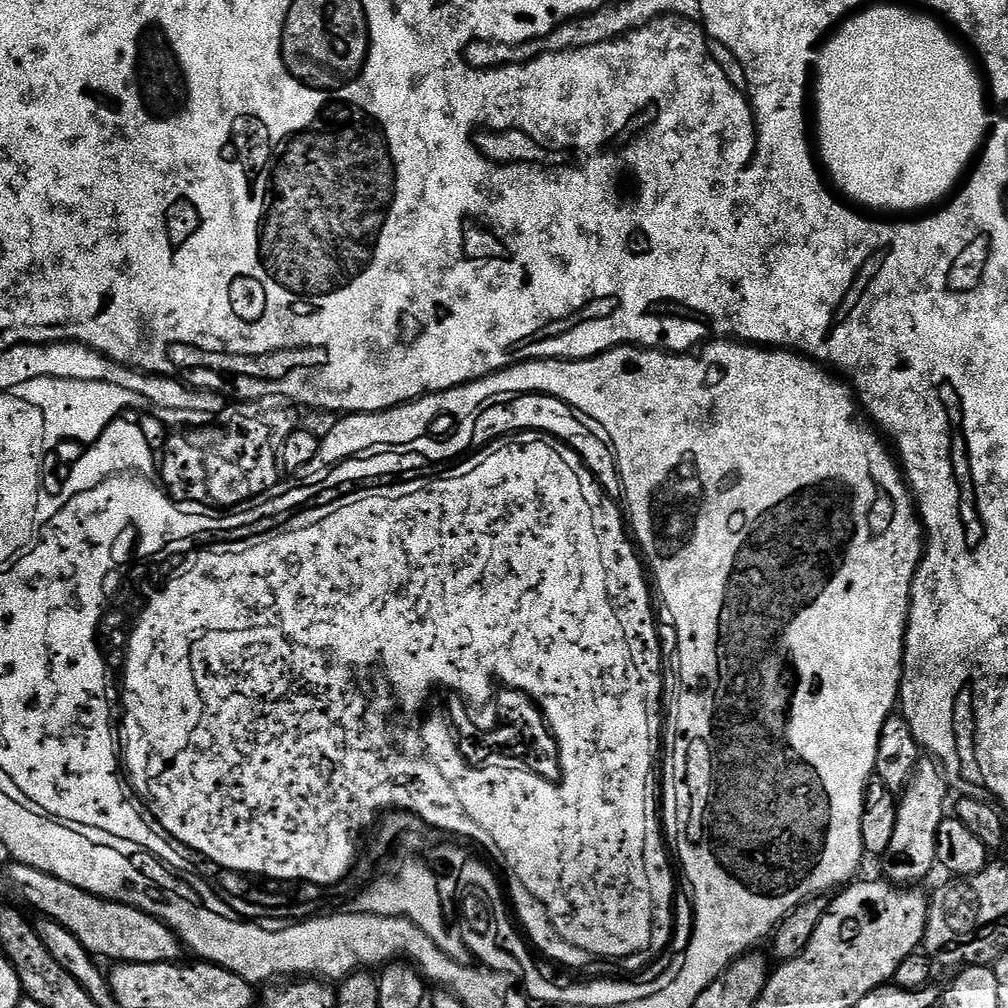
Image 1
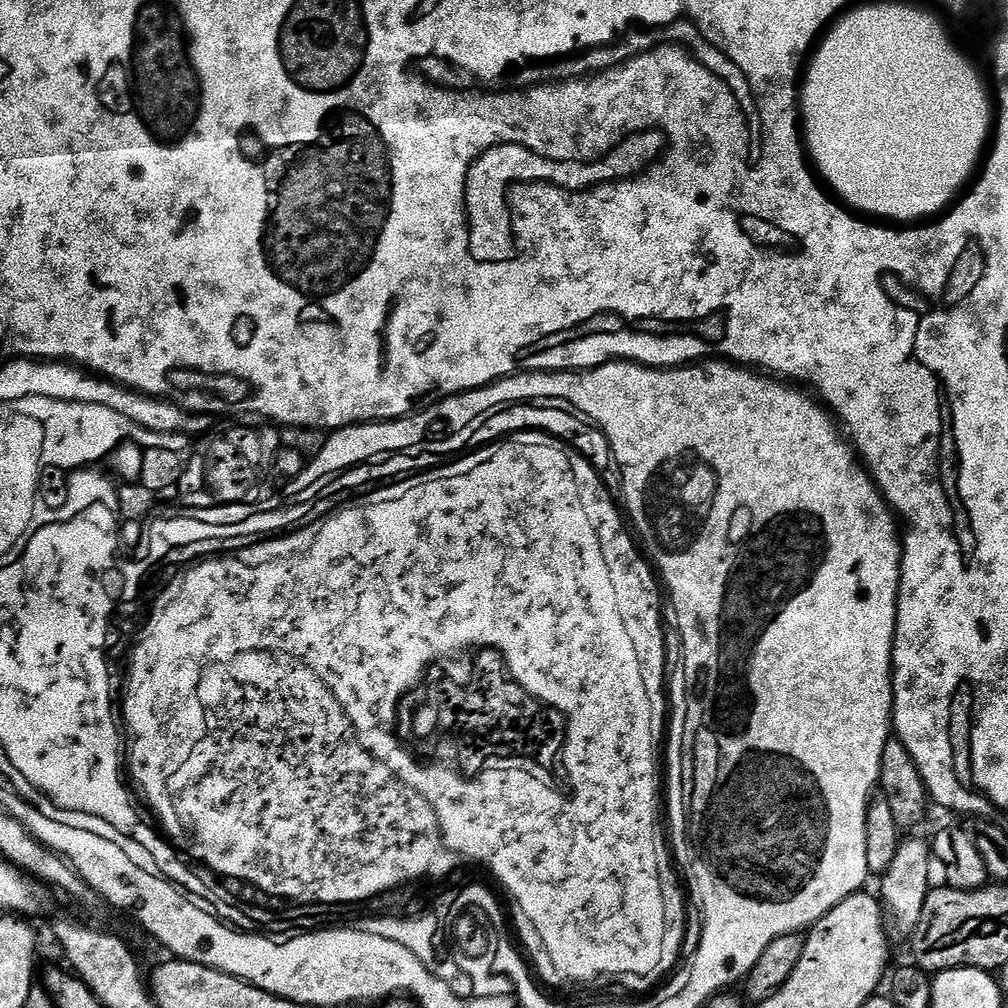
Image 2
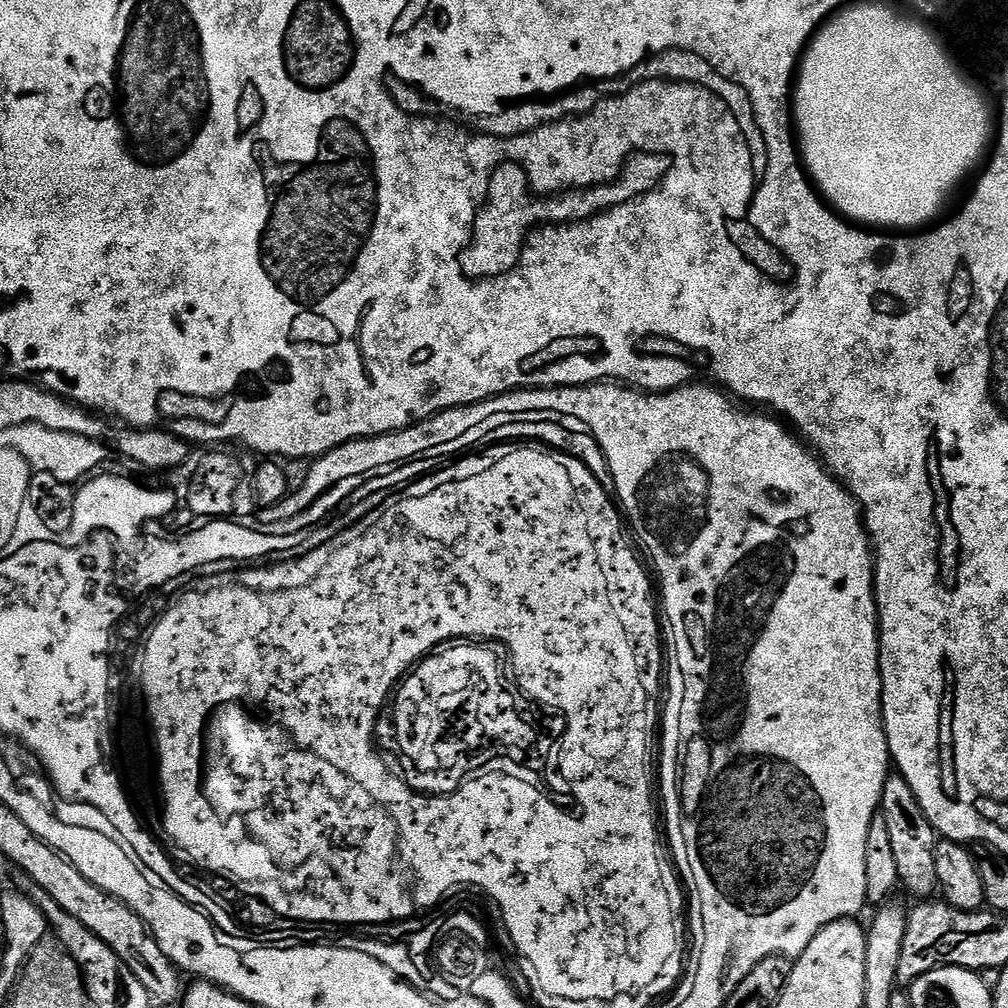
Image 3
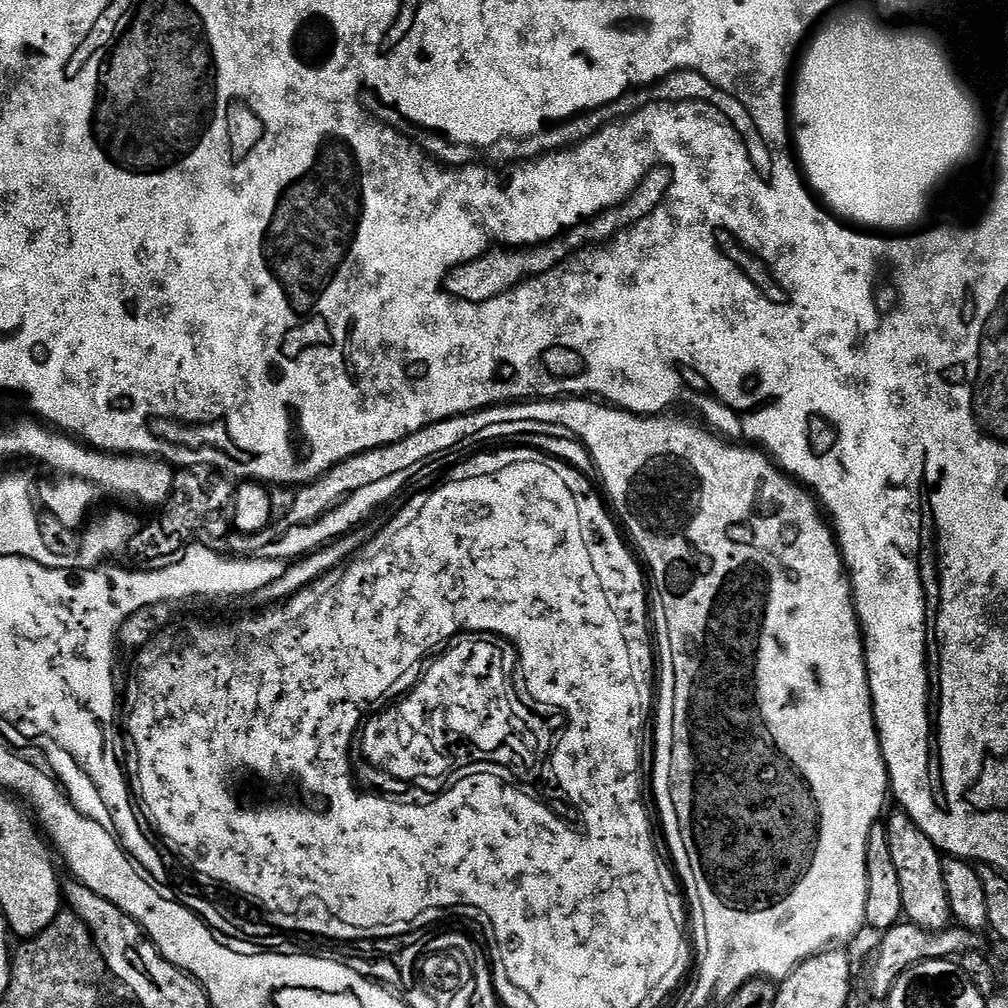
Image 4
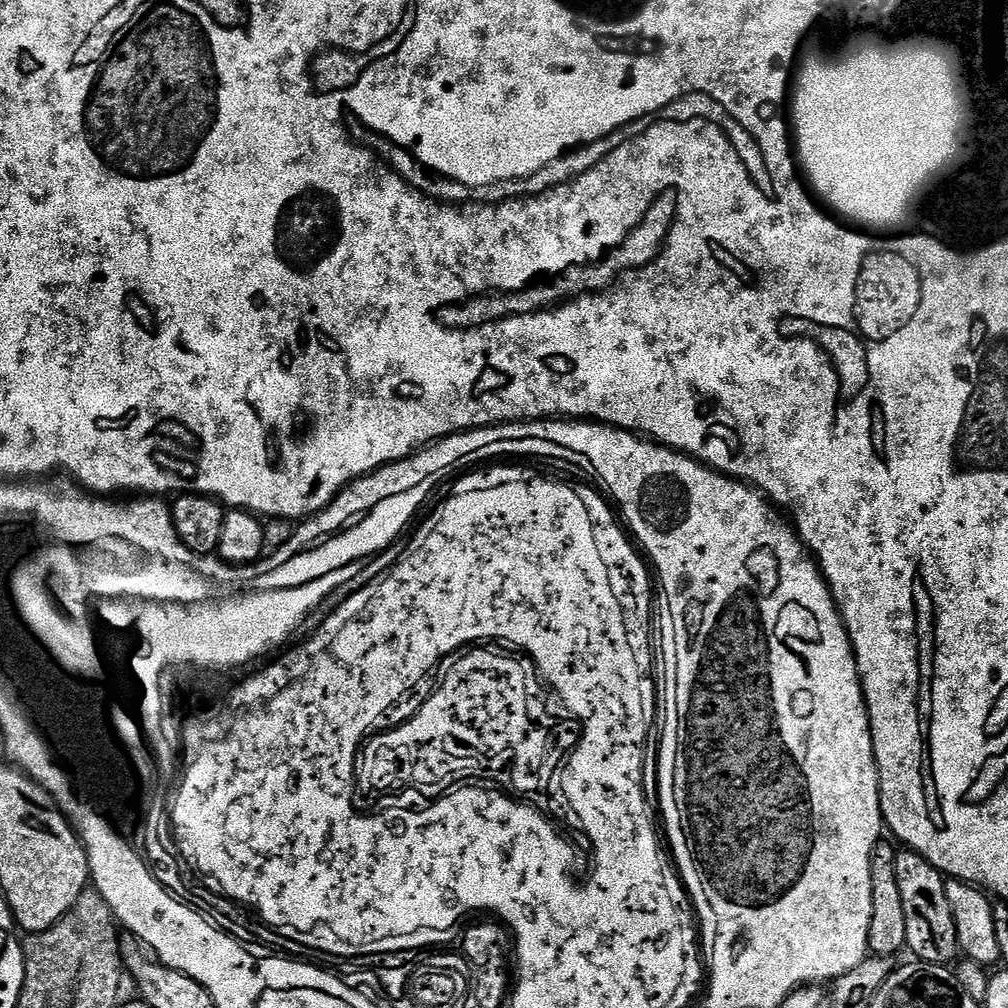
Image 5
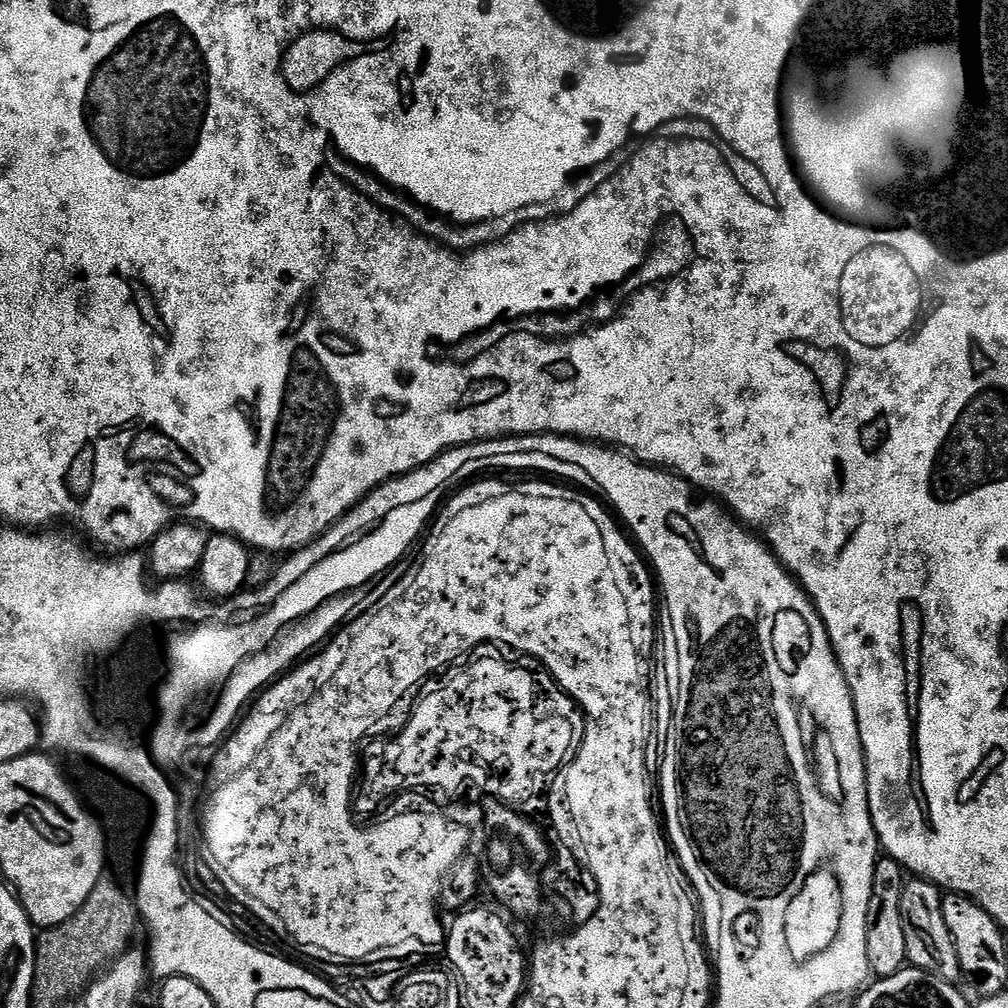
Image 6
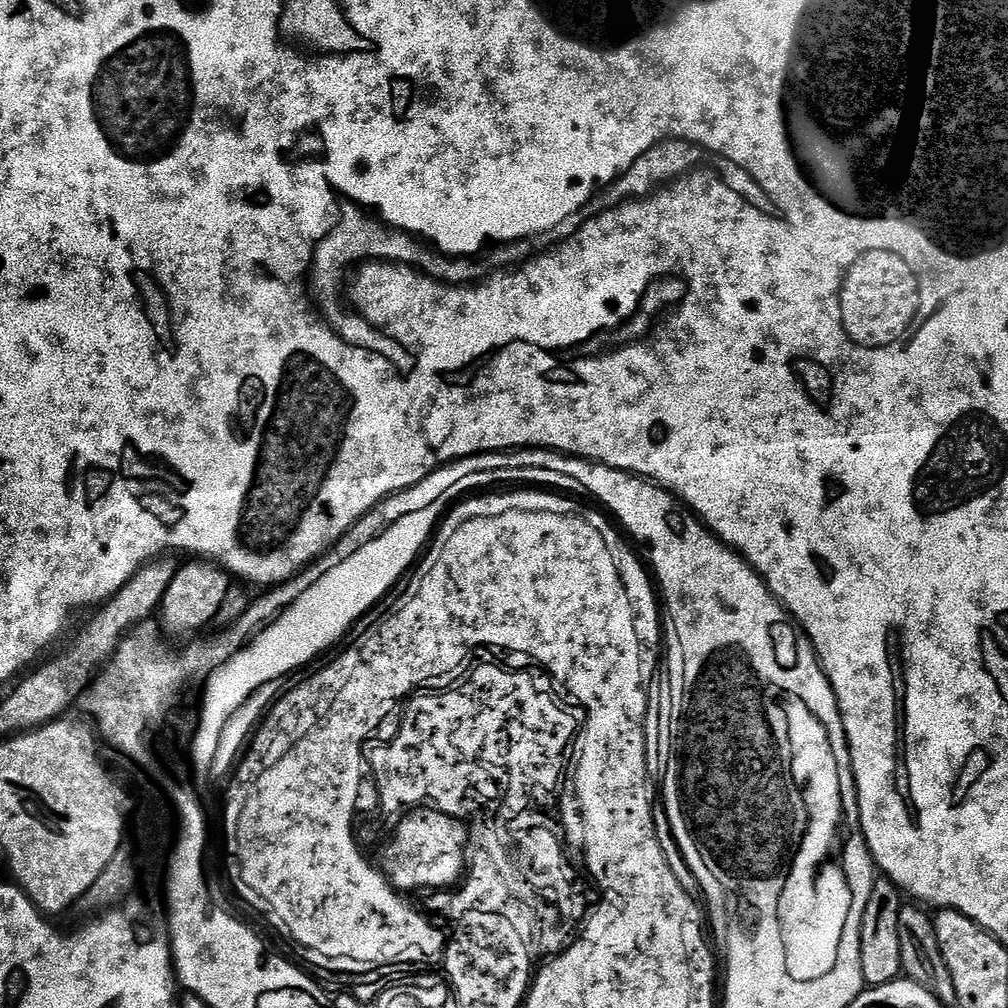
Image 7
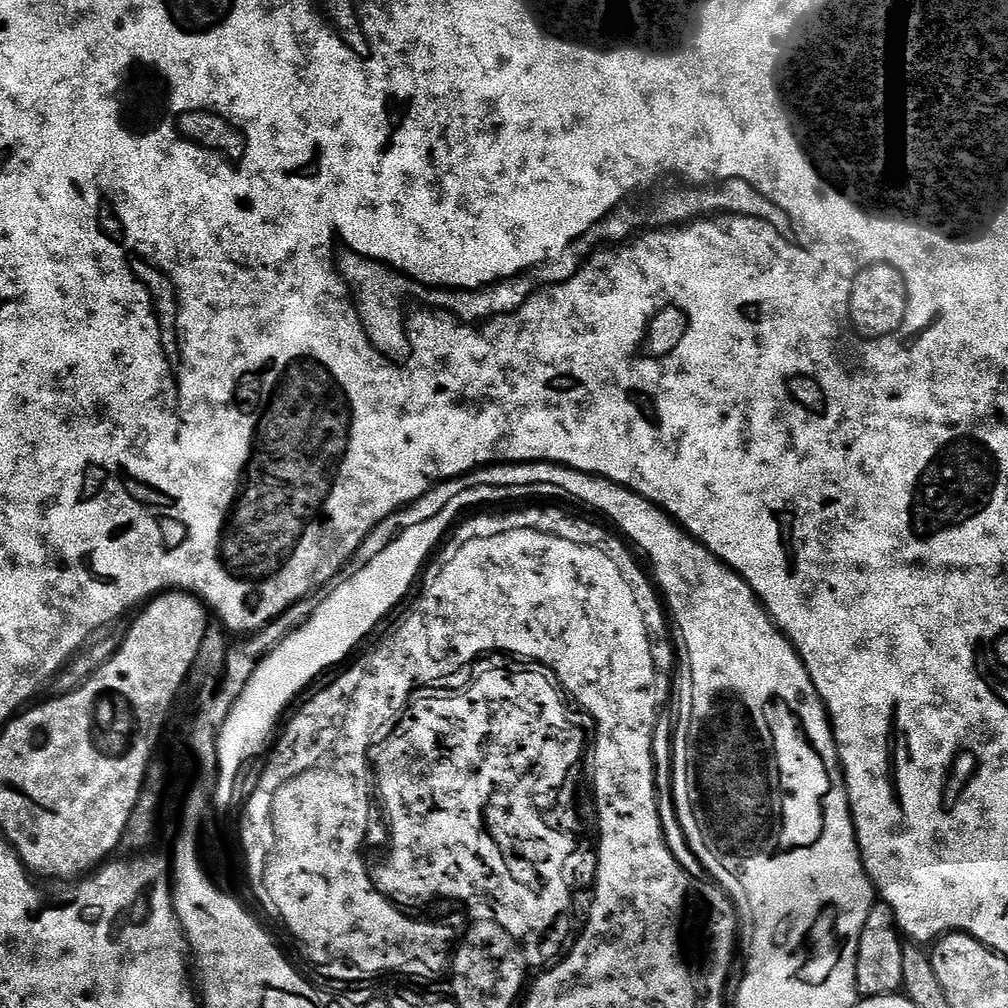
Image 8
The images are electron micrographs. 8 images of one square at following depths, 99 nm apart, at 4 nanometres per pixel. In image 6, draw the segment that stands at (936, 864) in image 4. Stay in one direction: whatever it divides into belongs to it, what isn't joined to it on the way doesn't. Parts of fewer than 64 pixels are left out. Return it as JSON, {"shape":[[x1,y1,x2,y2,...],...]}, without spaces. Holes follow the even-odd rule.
{"shape":[[912,878,905,883,902,890,902,926,906,930,906,950,908,964,920,968,932,976,949,982,959,981,962,973,958,954,954,950,954,938,950,938,950,930,946,930,946,918,942,918,942,890,928,880]]}

